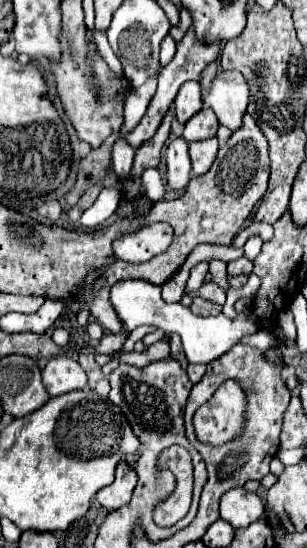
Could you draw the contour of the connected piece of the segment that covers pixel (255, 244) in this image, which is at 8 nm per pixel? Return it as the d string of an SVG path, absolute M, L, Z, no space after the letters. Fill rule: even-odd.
M252 235L252 237L246 241L246 245L244 245L244 253L246 253L246 257L248 257L250 261L254 261L254 259L260 255L262 243L264 243L264 241L262 241L258 235Z

